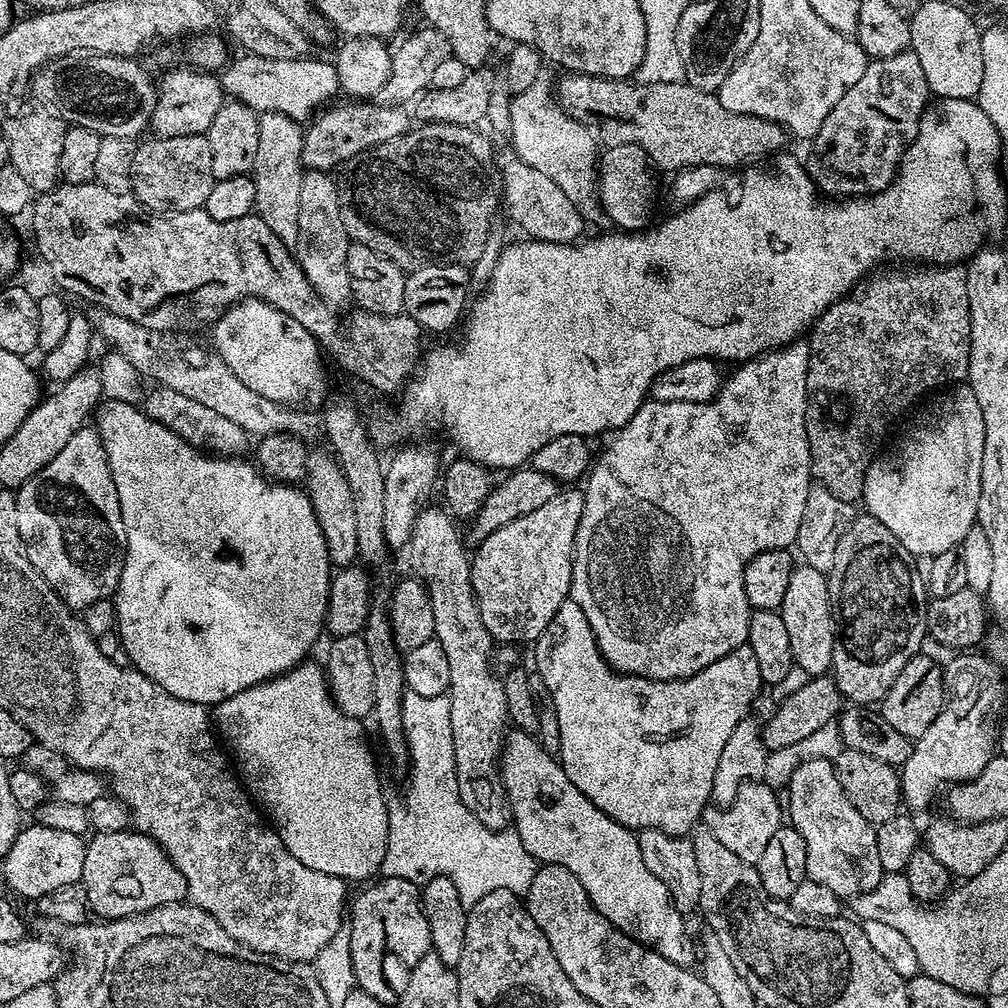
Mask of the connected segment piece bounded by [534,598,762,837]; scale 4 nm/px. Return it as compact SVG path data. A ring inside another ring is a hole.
M567 599L558 606L558 614L550 618L550 626L534 642L534 670L542 674L546 690L554 698L558 714L558 759L570 782L605 812L614 822L633 830L657 828L671 836L687 837L701 823L714 790L714 770L730 730L749 715L756 695L762 689L758 674L758 658L748 643L730 650L718 662L710 662L698 674L684 680L647 680L614 672L602 658L594 630L582 614L578 602Z

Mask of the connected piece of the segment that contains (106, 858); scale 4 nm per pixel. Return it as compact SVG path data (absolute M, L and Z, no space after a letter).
M135 830L123 832L96 832L93 840L87 841L82 862L82 878L80 883L86 890L88 911L101 921L121 920L127 916L137 916L143 912L154 910L158 906L179 904L188 895L186 878L182 878L182 870L174 866L174 862L154 842L151 836L143 836Z

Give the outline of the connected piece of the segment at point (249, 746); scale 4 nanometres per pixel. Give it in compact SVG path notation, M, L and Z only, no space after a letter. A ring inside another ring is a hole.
M312 663L297 664L280 676L226 697L215 705L214 728L219 739L221 736L228 743L235 771L255 807L274 825L290 854L310 870L334 874L345 882L368 882L380 872L386 858L390 804L384 801L376 760L368 753L361 721L340 711L328 687L325 669Z

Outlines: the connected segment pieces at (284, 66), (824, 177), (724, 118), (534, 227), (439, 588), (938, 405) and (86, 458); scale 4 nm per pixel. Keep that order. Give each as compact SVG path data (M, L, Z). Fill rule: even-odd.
M240 54L237 60L232 58L225 63L218 79L233 101L250 106L256 113L281 112L294 121L304 122L317 110L331 105L335 101L332 99L342 92L335 63L331 59L312 59L287 60Z
M909 50L894 54L894 58L868 63L866 74L862 74L862 78L858 78L858 82L854 82L854 86L850 86L842 98L838 98L838 106L826 114L818 134L810 141L812 157L806 160L806 167L817 189L828 198L863 198L883 192L895 180L900 159L918 134L920 115L929 103L926 73L922 70L922 62L918 62L918 54Z
M568 74L563 78L565 80L558 84L558 103L569 116L591 126L601 137L604 135L609 145L633 144L646 150L653 165L657 169L665 168L669 174L694 167L706 166L724 170L734 167L735 164L760 162L783 153L787 149L784 147L788 140L790 141L790 134L778 122L770 122L754 114L734 114L734 110L726 110L726 106L722 106L716 92L704 92L687 82L645 84L633 82L631 79L603 80L601 76L579 74Z
M509 154L499 157L498 180L502 185L502 204L508 207L508 216L521 228L525 237L544 242L571 244L585 235L581 209L566 194L554 178L546 178L542 170L526 163L521 156Z
M425 507L417 515L412 527L412 538L406 548L407 551L412 551L415 579L419 580L428 591L430 604L434 606L434 639L442 646L450 666L450 686L446 695L450 702L450 734L454 738L454 766L462 806L466 806L466 810L470 810L470 814L474 814L474 818L478 818L482 826L486 826L492 832L502 832L513 823L510 802L504 792L504 783L500 781L498 771L498 745L510 724L508 707L503 679L492 673L494 641L482 622L482 614L478 610L478 602L472 589L470 552L469 549L464 549L462 532L460 534L456 529L455 523L457 524L457 521L447 511L439 512L436 508Z
M961 382L941 391L932 399L927 401L929 404L913 418L912 425L901 434L900 445L893 452L885 451L873 460L866 472L862 497L862 504L868 507L865 508L867 515L878 518L878 522L882 522L882 526L886 526L886 530L890 530L890 534L894 534L894 538L898 538L898 542L902 542L902 546L906 546L906 550L910 550L910 554L917 558L923 558L923 556L931 558L951 548L959 549L968 531L977 527L978 498L982 494L982 450L986 446L986 425L982 422L982 409L978 406L978 397L974 395L974 390L968 387L967 383Z
M85 426L66 442L66 446L34 478L30 478L16 492L18 510L18 534L24 543L26 558L50 582L50 586L62 598L67 608L83 610L94 602L115 597L116 587L124 569L126 530L122 522L122 510L118 506L118 490L114 490L114 478L110 474L110 462L102 446L102 438L95 427Z

